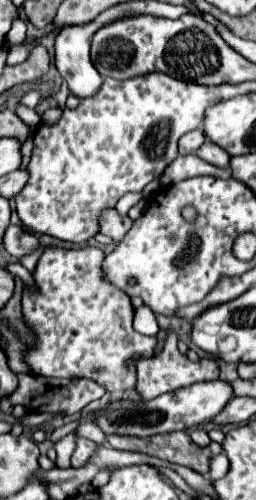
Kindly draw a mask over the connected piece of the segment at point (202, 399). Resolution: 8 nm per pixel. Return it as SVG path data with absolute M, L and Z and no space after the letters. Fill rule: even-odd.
M218 379L208 383L194 383L192 387L182 387L180 391L172 391L168 395L160 395L152 401L130 401L118 399L110 401L108 407L100 413L92 413L92 421L106 433L106 435L132 435L132 437L152 437L158 433L172 433L172 431L186 431L194 429L202 423L208 423L222 407L232 399L232 387Z

